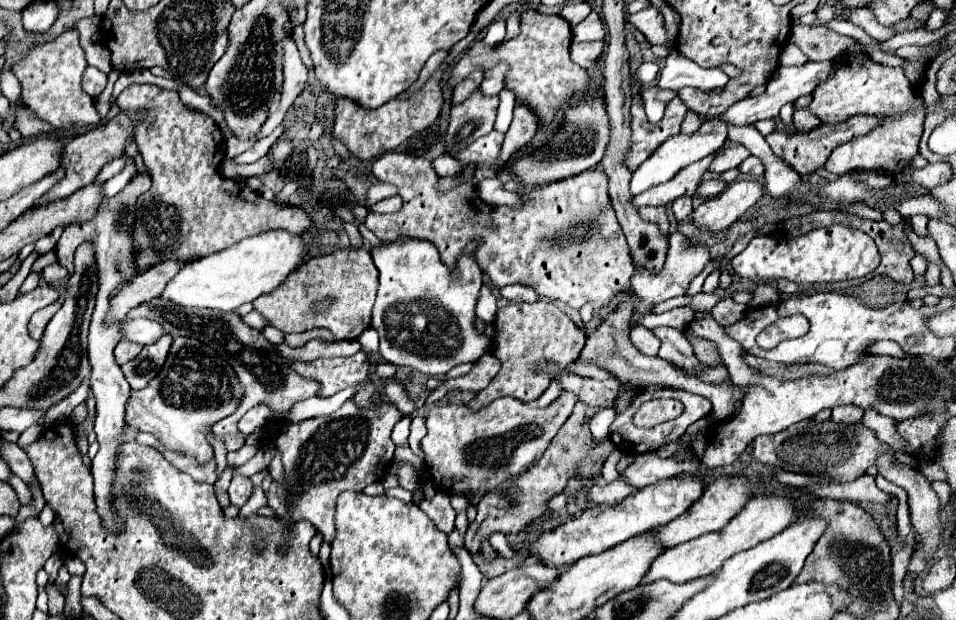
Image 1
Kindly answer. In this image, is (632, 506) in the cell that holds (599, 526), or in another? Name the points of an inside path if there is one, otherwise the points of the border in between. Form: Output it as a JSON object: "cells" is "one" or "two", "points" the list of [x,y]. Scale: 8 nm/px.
{"cells":"one","points":[[623,525]]}

